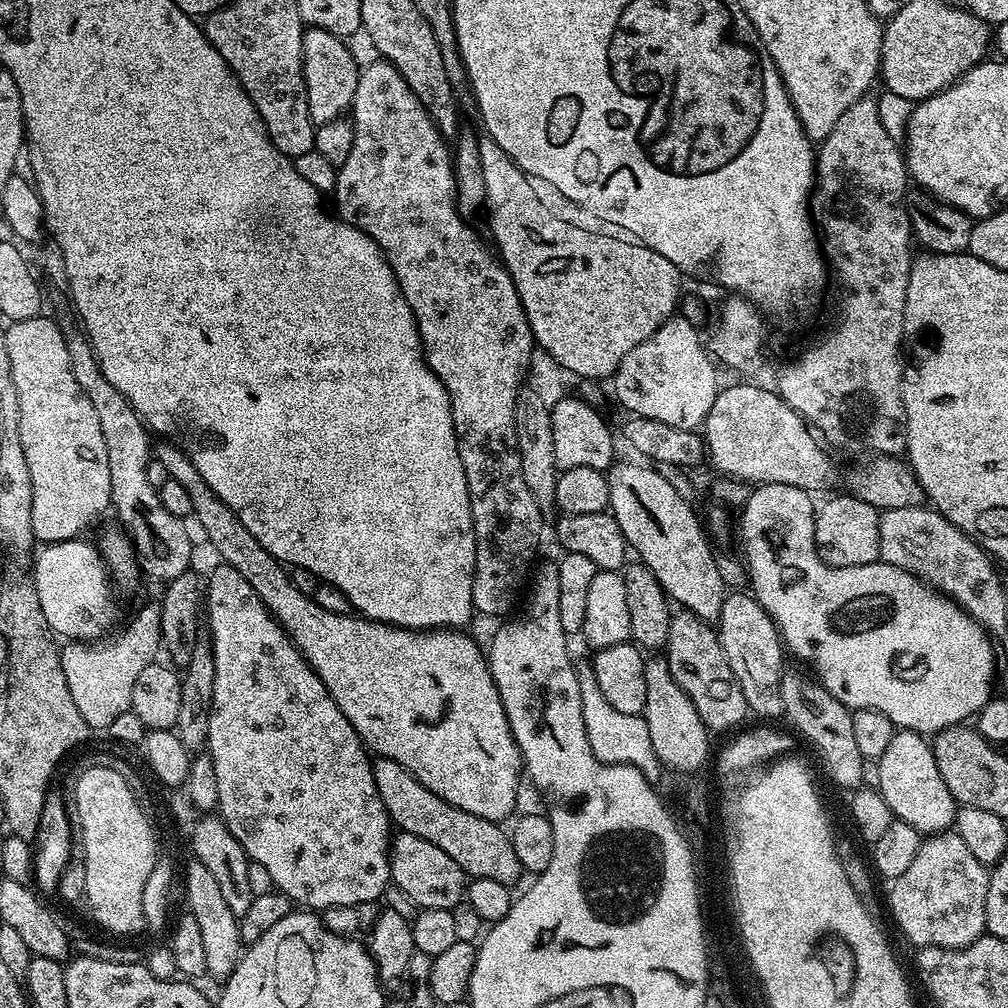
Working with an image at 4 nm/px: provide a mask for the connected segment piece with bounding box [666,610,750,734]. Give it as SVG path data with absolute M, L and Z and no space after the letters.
M677 611L670 622L666 659L670 674L674 674L674 682L686 690L690 702L694 702L694 710L698 710L698 718L702 718L709 733L731 733L744 724L744 719L749 719L742 686L738 686L738 678L734 678L734 670L730 670L730 662L726 662L717 629L709 621L698 618L693 612Z

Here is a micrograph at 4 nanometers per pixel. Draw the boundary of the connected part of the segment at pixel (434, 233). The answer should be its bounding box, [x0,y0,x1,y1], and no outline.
[334,58,546,618]

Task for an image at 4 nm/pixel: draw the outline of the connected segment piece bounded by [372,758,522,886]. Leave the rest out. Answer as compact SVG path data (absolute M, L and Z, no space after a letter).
M377 759L372 766L372 777L393 825L400 832L426 838L426 842L438 846L438 850L445 854L450 854L450 858L454 858L454 862L458 862L458 866L464 871L465 877L494 878L494 882L512 886L522 876L511 835L505 829L503 832L499 823L478 818L478 814L470 814L466 810L460 810L458 806L452 806L393 760Z

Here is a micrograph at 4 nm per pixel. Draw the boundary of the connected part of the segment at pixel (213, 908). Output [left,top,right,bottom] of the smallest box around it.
[184,858,244,982]

